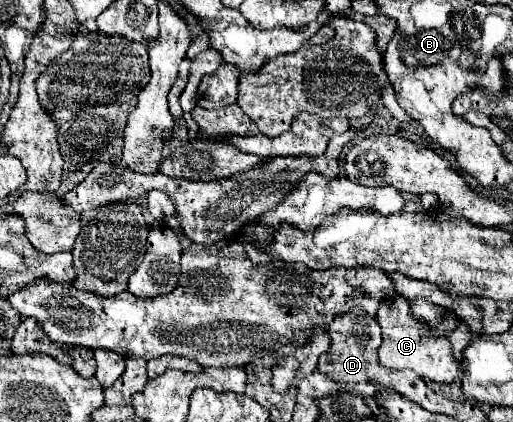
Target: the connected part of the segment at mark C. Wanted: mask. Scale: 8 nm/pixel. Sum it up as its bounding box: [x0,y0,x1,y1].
[376,295,460,383]

